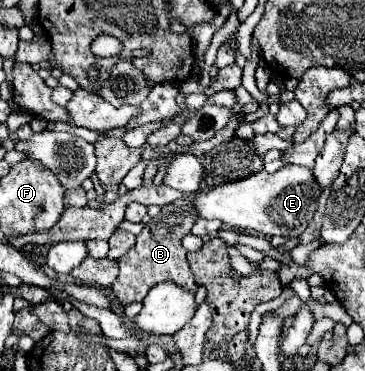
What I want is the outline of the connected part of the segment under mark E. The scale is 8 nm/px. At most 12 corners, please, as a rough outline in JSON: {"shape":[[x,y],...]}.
{"shape":[[288,164],[196,194],[198,218],[298,238],[322,186]]}

